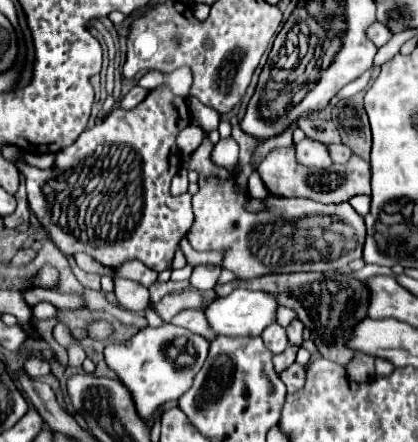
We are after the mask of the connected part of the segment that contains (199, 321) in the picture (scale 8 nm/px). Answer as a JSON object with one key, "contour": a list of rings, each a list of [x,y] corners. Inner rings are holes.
{"contour":[[[183,311],[171,323],[173,325],[179,325],[179,327],[185,327],[191,333],[201,335],[207,341],[213,341],[215,339],[215,333],[211,333],[211,325],[207,325],[207,317],[205,317],[203,311]]]}

